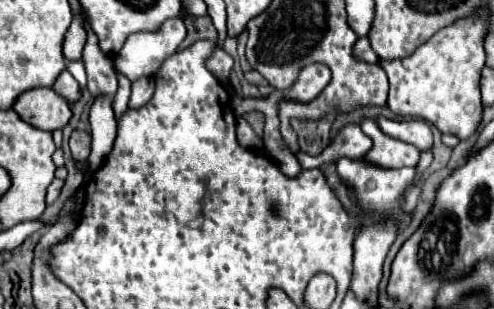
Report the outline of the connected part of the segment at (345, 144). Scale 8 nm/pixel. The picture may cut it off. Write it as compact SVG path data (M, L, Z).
M350 124L350 126L340 130L336 140L322 154L310 156L300 150L296 157L302 169L313 169L320 168L323 164L330 162L330 160L338 160L338 158L342 157L350 159L361 158L365 156L371 147L371 138L360 130L360 126Z

